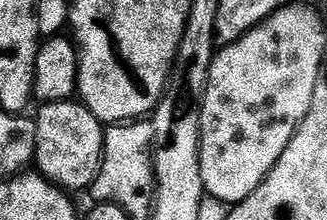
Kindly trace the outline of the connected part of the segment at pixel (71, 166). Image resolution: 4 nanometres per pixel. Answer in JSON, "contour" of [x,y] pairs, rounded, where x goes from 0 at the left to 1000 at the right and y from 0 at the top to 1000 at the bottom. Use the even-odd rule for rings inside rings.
{"contour":[[[242,455],[138,464],[116,495],[119,523],[107,518],[101,536],[110,564],[107,727],[116,786],[187,864],[275,868],[315,759],[318,559]]]}

